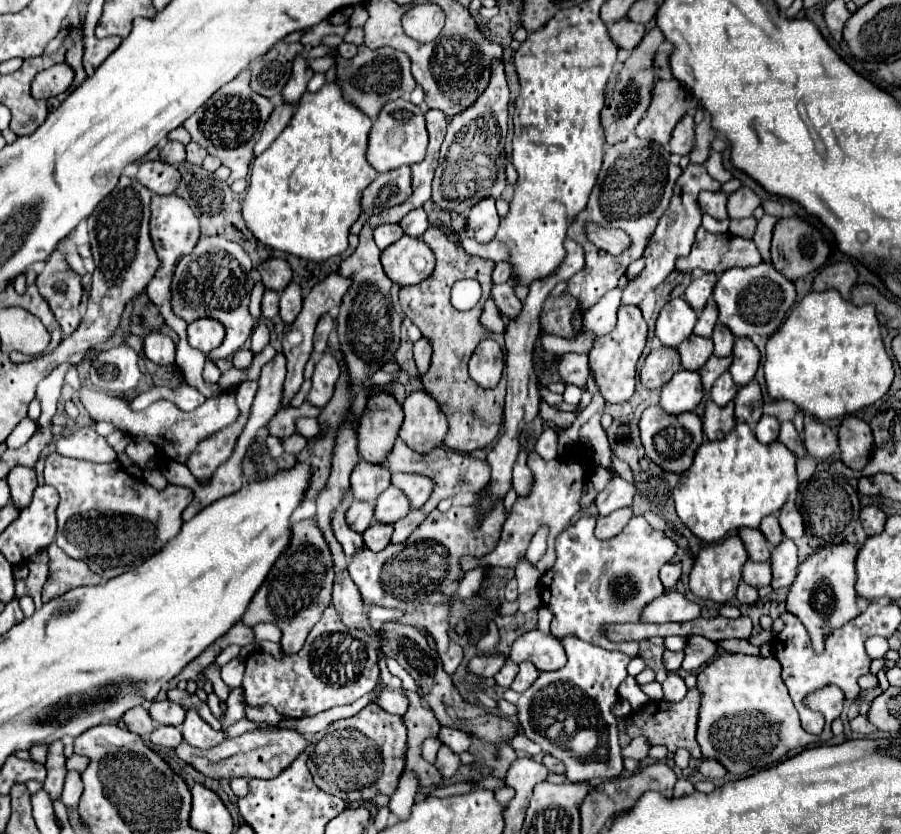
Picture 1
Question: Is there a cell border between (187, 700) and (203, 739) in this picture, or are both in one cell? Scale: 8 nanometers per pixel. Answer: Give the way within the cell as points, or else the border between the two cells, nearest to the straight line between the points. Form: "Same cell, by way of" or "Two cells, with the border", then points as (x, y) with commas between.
Two cells, with the border (187, 712), (189, 710), (196, 710), (212, 729), (223, 730)

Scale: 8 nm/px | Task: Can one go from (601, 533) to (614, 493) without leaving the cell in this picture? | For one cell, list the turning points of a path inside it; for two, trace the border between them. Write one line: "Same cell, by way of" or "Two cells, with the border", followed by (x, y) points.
Two cells, with the border (601, 516), (613, 513), (618, 509), (632, 507)

